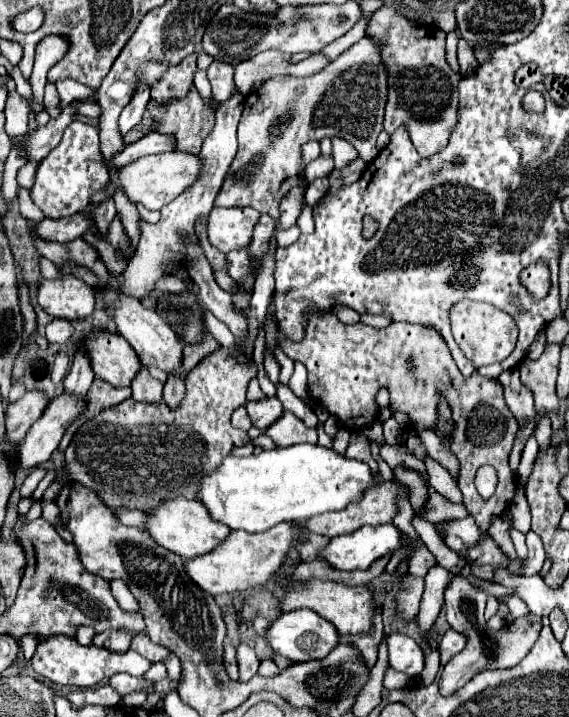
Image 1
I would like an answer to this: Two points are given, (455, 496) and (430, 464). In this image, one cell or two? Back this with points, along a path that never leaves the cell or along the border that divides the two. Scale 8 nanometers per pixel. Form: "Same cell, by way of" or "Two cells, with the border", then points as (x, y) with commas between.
Same cell, by way of (442, 480)

